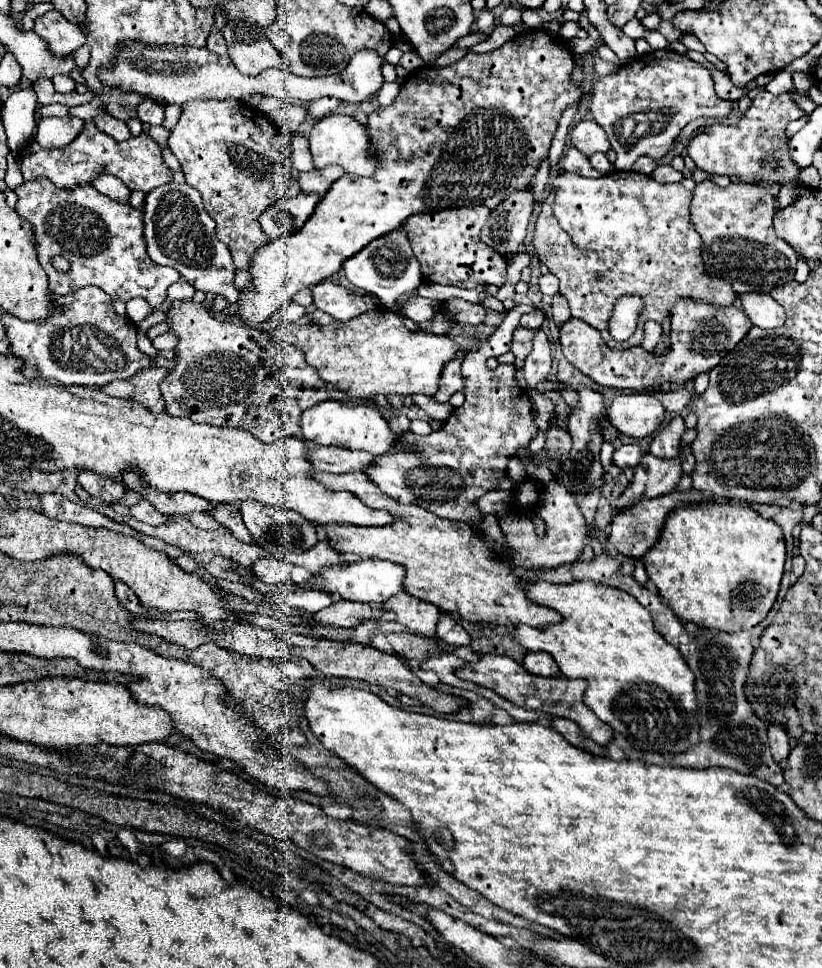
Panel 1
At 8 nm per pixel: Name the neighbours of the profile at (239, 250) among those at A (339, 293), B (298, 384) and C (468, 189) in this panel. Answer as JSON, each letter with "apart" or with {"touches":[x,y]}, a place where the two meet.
{"A":"apart","B":"apart","C":{"touches":[255,252]}}

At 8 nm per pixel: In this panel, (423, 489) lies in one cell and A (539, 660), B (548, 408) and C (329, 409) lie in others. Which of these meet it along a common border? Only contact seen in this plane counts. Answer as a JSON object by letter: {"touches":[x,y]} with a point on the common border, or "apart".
{"A":"apart","B":{"touches":[532,410]},"C":{"touches":[391,449]}}

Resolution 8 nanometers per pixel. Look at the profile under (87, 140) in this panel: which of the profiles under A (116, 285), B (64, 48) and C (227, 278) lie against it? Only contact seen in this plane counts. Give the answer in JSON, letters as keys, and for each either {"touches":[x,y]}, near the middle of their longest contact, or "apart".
{"A":{"touches":[54,183]},"B":"apart","C":{"touches":[159,186]}}

